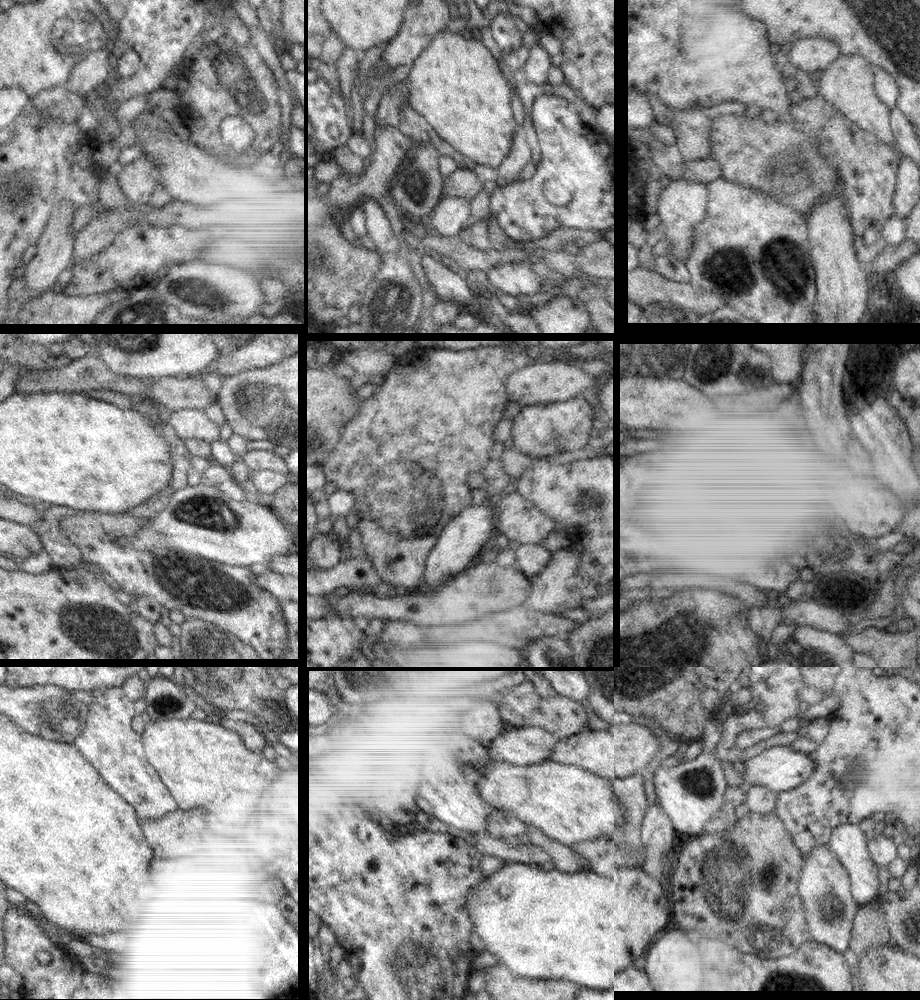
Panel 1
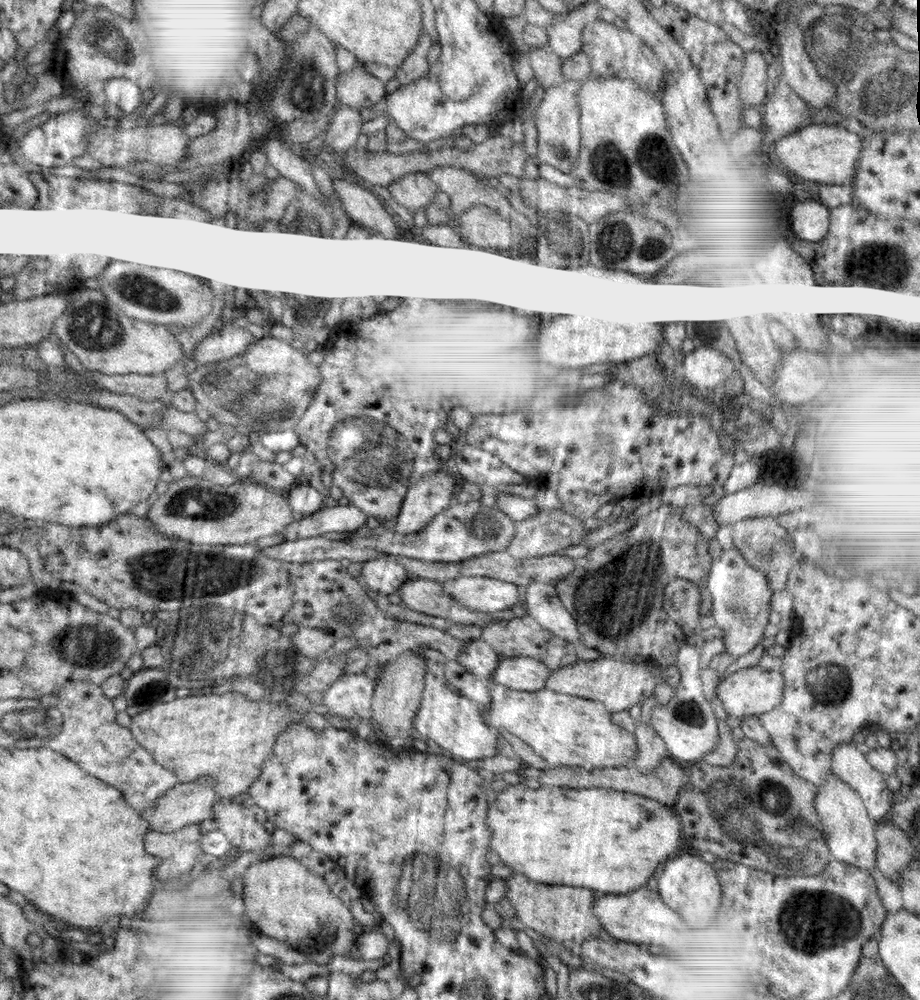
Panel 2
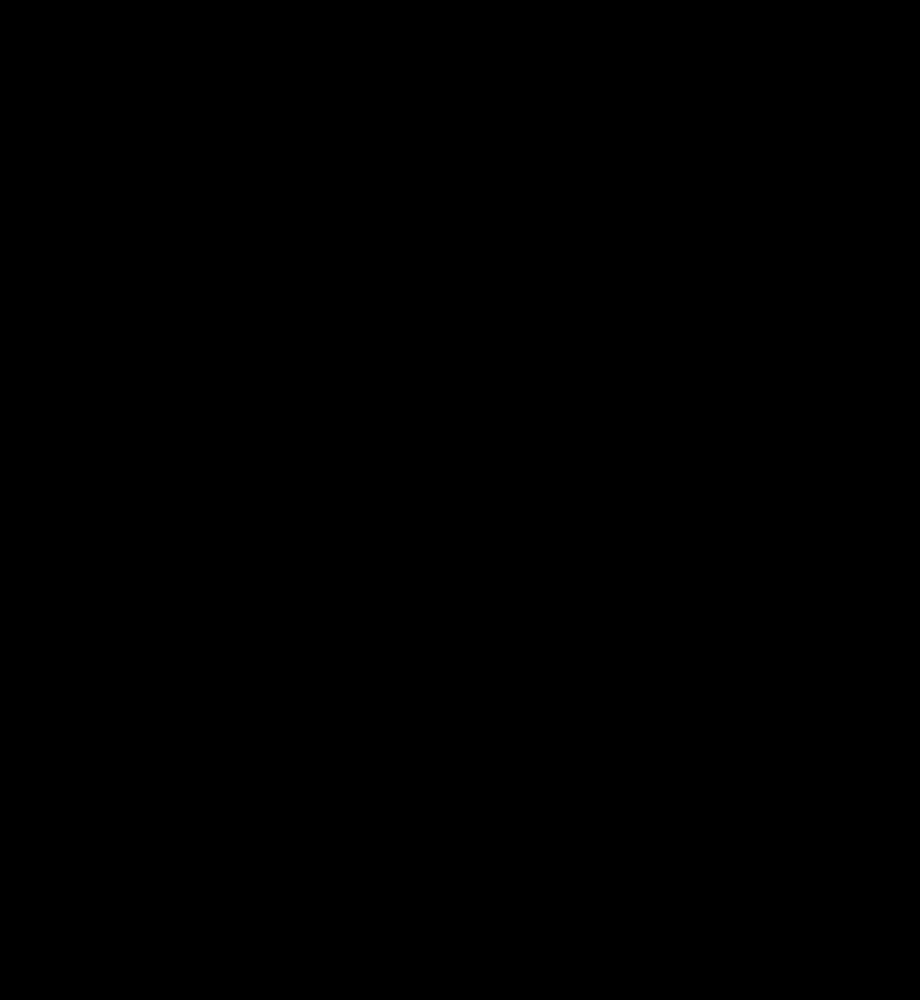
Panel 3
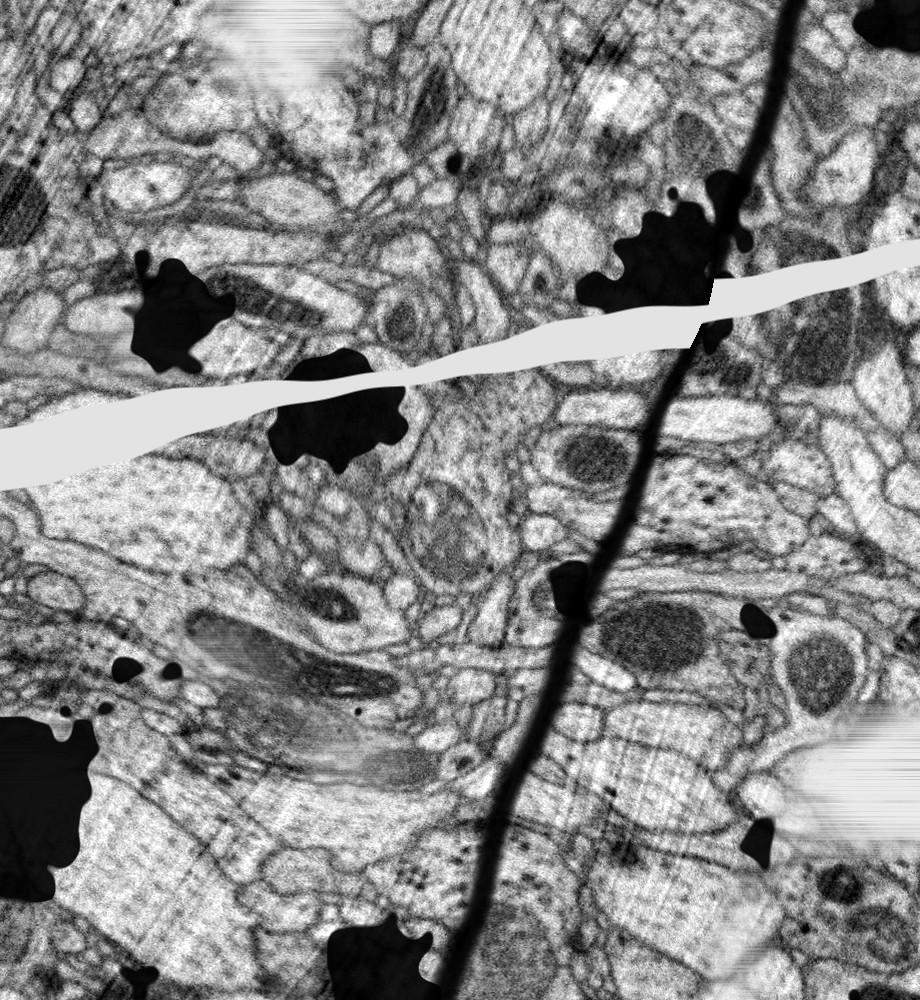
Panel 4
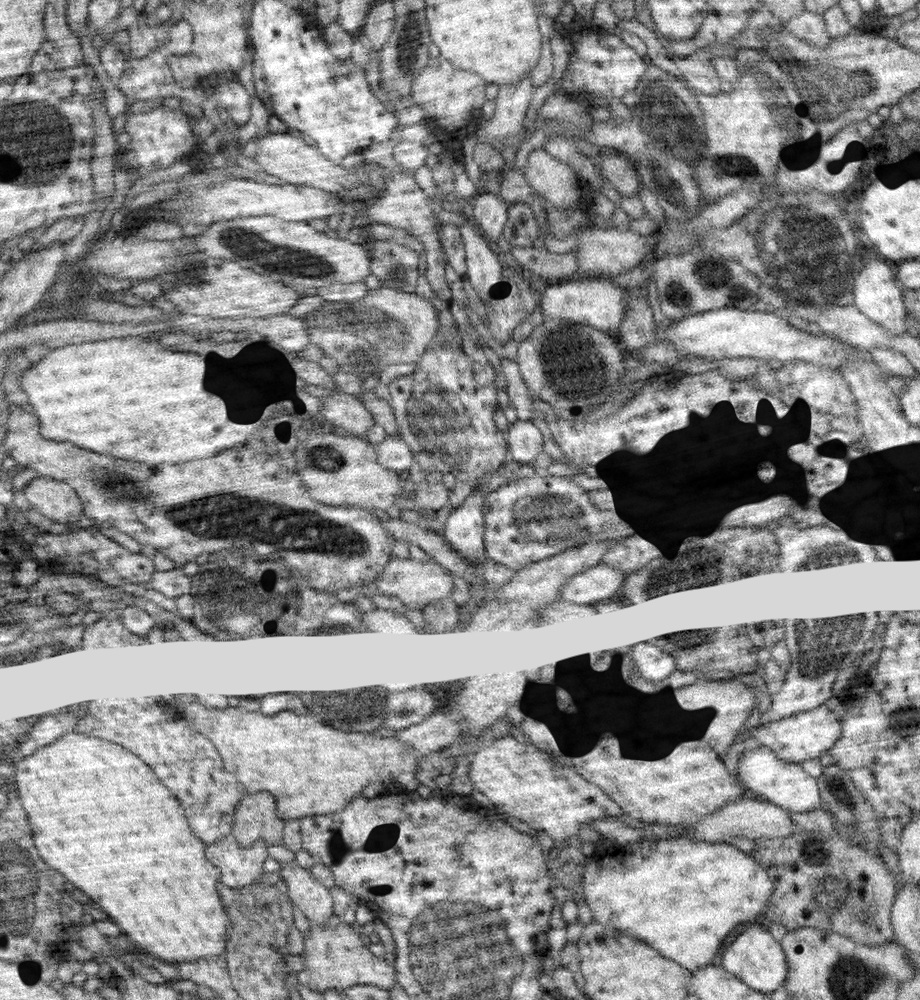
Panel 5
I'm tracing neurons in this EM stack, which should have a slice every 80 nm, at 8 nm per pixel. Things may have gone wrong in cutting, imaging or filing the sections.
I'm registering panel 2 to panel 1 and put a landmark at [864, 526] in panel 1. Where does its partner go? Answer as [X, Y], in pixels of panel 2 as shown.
[787, 396]

